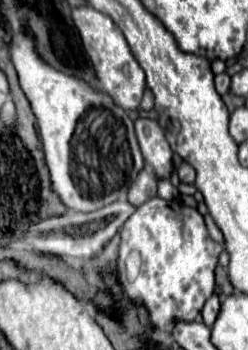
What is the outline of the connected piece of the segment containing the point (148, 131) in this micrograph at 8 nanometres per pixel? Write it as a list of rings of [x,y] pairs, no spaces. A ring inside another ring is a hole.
[[[136,119],[136,137],[140,143],[140,151],[144,155],[144,161],[154,169],[158,177],[170,177],[172,171],[172,149],[164,137],[162,127],[154,119]]]

